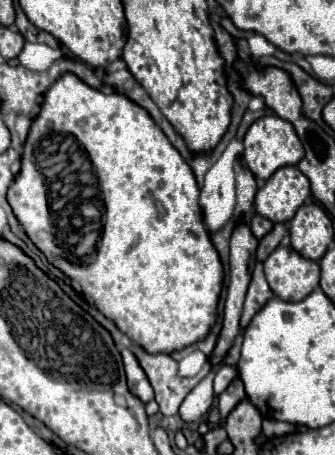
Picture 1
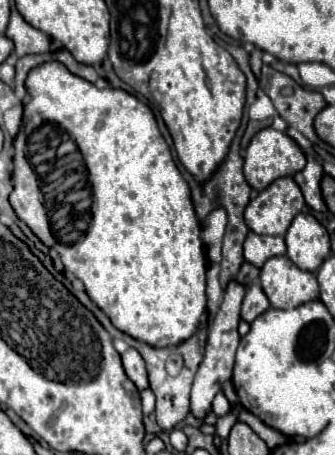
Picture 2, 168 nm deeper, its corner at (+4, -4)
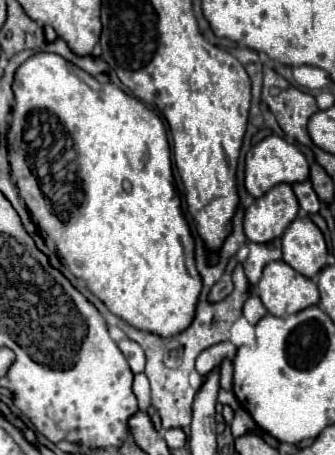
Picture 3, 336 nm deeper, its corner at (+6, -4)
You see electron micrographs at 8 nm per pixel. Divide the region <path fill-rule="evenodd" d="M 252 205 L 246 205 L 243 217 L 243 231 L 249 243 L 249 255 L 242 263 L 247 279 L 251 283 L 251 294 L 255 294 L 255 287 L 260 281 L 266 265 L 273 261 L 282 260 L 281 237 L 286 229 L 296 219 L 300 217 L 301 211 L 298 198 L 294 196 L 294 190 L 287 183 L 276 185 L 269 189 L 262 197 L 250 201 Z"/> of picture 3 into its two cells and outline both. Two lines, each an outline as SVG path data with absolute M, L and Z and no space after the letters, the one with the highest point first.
M287 183L276 185L250 203L243 217L248 243L262 244L281 238L290 223L301 215L298 198Z
M281 238L262 244L249 242L249 249L250 254L242 265L246 277L251 283L251 294L255 294L255 287L260 281L266 265L282 260Z

